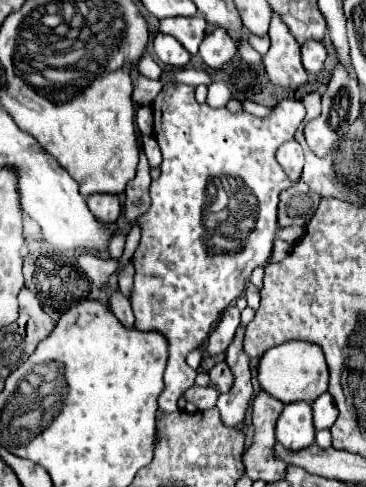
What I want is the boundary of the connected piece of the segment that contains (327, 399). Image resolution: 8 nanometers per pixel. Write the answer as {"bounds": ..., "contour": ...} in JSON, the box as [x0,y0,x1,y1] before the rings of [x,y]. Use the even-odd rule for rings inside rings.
{"bounds":[313,392,337,430],"contour":[[[329,392],[321,394],[313,404],[313,422],[315,422],[315,428],[317,430],[323,430],[323,428],[331,428],[333,422],[337,420],[337,408],[335,408],[335,400]]]}

